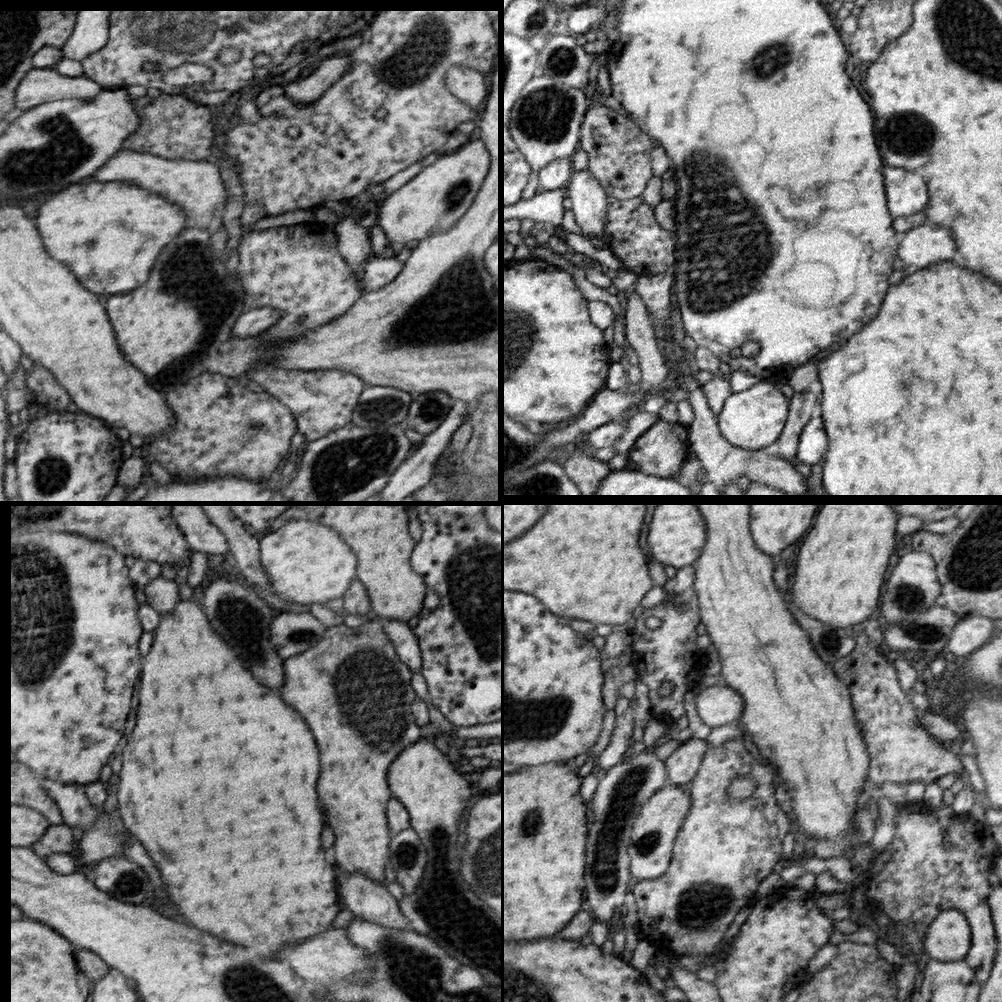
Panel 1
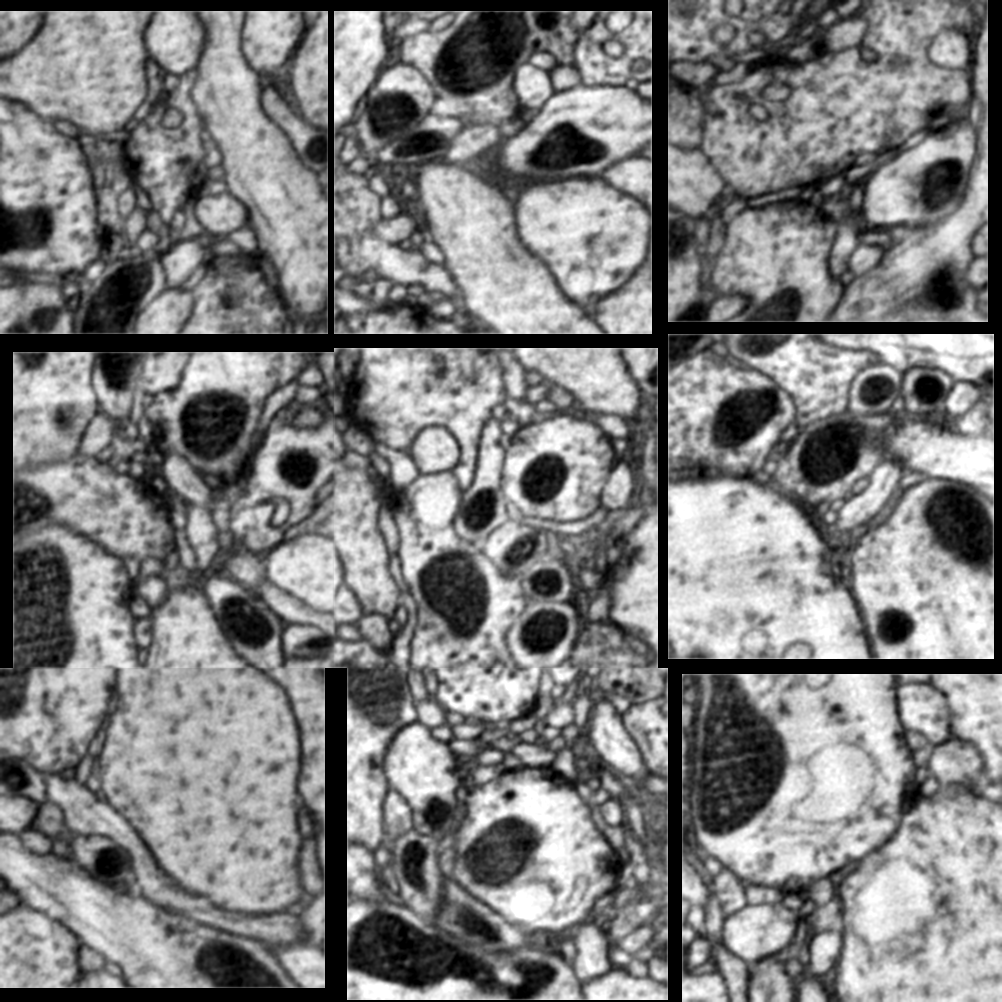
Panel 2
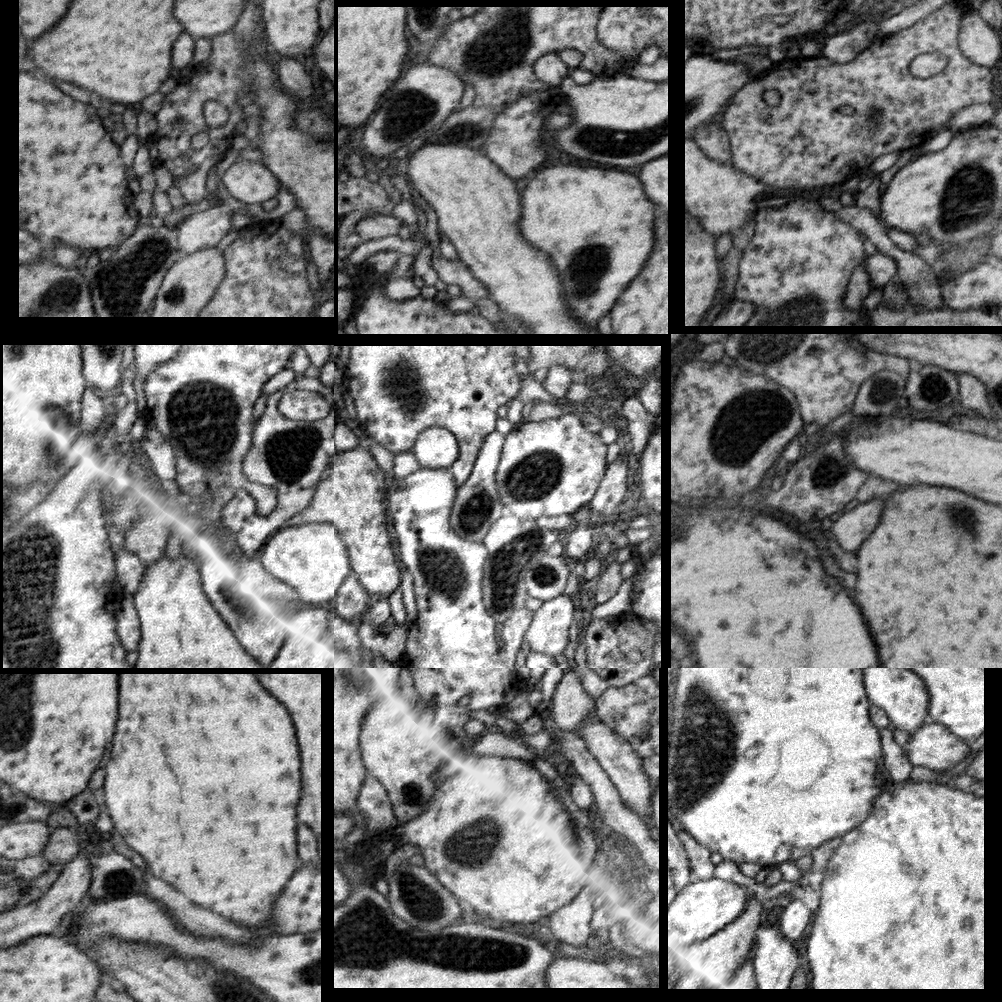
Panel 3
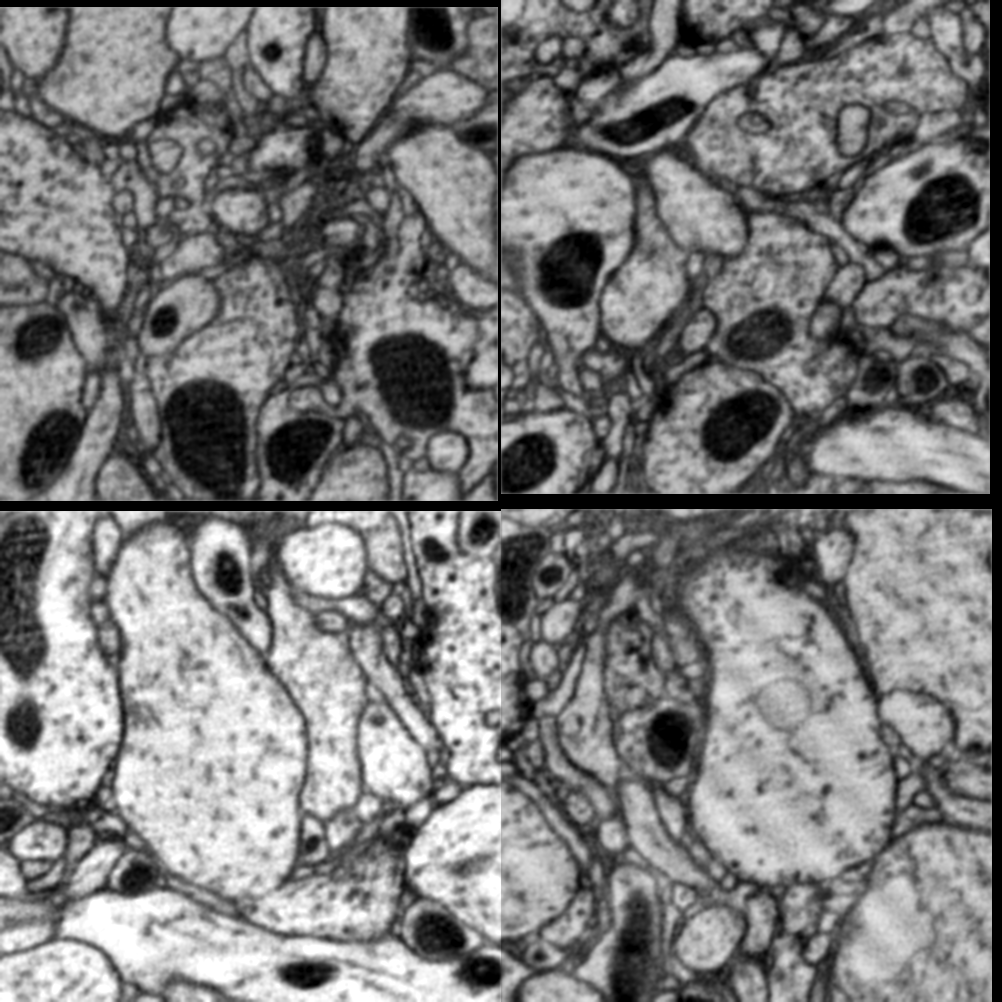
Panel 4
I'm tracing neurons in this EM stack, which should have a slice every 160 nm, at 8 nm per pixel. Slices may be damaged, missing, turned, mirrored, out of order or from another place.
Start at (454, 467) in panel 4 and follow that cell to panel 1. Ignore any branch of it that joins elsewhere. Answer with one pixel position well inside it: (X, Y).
(948, 938)

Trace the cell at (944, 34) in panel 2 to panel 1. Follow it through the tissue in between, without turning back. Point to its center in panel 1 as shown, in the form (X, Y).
(468, 84)

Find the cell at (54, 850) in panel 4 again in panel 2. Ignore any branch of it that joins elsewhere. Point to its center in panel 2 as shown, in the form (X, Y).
(14, 814)

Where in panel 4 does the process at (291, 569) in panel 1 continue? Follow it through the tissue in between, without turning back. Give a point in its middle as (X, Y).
(330, 560)

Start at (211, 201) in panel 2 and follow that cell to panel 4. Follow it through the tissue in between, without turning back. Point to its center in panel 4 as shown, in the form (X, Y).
(241, 210)

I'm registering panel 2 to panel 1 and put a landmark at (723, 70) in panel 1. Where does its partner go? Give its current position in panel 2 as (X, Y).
(711, 567)

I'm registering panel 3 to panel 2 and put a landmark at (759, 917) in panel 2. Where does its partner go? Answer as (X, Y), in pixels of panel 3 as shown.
(723, 894)

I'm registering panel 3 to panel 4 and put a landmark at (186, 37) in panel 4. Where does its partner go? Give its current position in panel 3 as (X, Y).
(203, 9)

